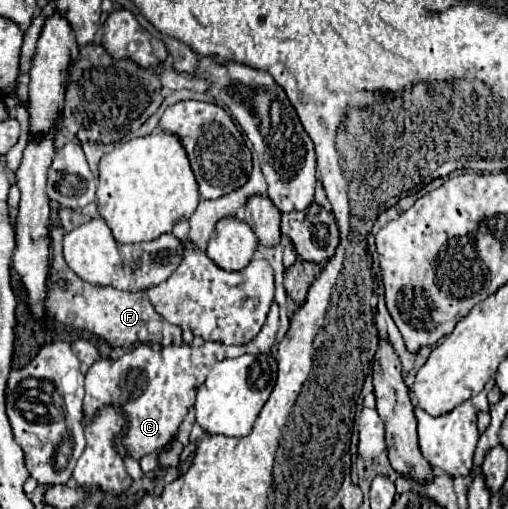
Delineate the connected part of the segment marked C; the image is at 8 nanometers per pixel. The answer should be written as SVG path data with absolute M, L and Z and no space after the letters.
M273 303L267 321L257 333L257 337L239 347L227 347L221 343L203 343L201 347L191 347L183 343L153 351L149 345L139 345L133 351L125 353L121 359L99 359L85 373L85 417L93 419L99 409L107 405L121 407L123 415L127 417L127 453L135 459L155 453L163 449L177 433L179 425L183 423L183 417L187 415L187 409L195 405L197 387L203 385L213 365L229 357L239 357L243 353L269 353L275 341L275 333L279 329L279 322L279 307L277 303Z

